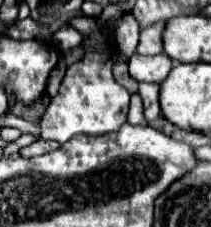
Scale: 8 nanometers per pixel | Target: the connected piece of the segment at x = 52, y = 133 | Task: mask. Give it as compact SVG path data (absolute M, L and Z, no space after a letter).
M87 50L85 58L67 68L67 74L61 82L61 88L51 104L47 106L39 126L43 140L57 140L59 144L71 140L75 134L87 136L103 136L109 132L119 132L119 128L127 122L129 112L129 92L119 86L111 74L113 60L121 60L117 52L93 52Z

